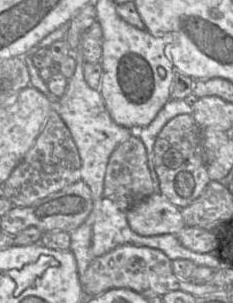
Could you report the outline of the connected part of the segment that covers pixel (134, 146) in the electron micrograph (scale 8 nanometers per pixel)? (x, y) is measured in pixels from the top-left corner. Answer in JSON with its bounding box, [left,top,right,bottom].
[104,133,154,211]

